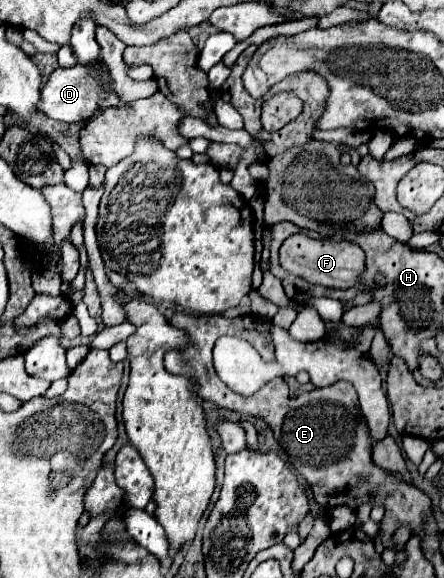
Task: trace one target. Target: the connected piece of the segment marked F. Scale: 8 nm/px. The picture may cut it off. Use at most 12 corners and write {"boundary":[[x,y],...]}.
{"boundary":[[291,235],[285,271],[323,287],[357,285],[365,253],[353,241]]}

